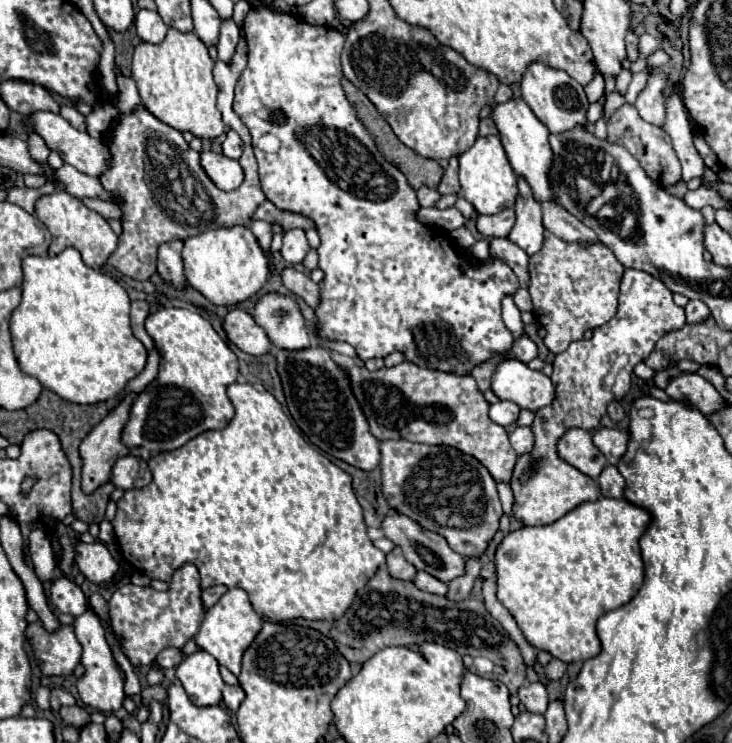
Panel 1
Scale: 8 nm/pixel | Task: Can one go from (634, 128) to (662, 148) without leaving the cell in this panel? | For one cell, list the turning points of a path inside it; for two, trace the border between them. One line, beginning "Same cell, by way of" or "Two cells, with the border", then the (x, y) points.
Same cell, by way of (648, 137)

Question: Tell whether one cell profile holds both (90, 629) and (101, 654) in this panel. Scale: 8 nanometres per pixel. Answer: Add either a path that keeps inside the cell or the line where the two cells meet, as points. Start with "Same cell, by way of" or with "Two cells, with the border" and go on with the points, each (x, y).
Same cell, by way of (96, 640)

